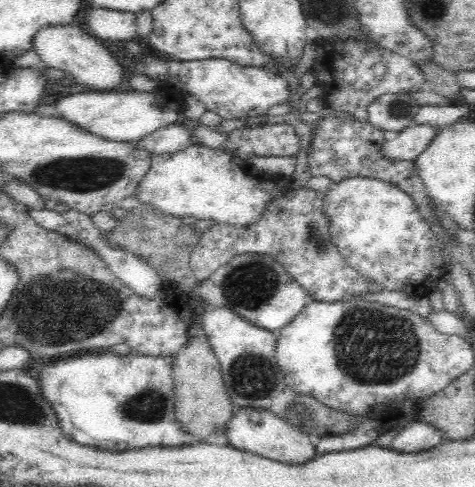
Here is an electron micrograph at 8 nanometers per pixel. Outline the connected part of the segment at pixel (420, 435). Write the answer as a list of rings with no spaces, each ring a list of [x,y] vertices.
[[[416,420],[398,428],[395,438],[391,441],[390,449],[398,453],[420,453],[434,449],[443,441],[443,435],[429,422]]]

